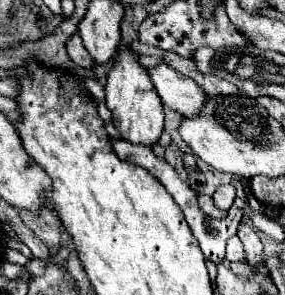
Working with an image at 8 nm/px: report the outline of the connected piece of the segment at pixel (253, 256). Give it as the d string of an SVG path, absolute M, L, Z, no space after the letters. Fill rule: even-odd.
M241 222L239 224L239 230L237 230L237 236L241 238L243 246L245 246L245 252L247 252L247 260L255 264L255 270L261 272L261 274L269 274L263 258L261 258L261 252L263 252L263 244L259 240L259 236L255 234L255 230L247 224L247 222Z

